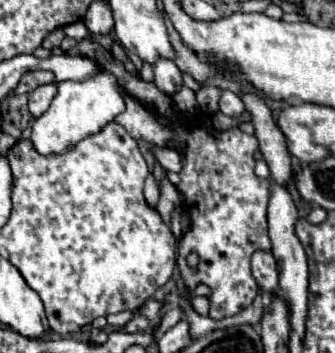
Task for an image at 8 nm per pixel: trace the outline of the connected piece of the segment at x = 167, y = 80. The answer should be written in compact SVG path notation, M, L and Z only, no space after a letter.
M157 58L153 70L155 70L155 84L165 94L171 94L171 92L175 92L175 90L179 90L183 86L181 70L177 68L177 64L173 60Z

